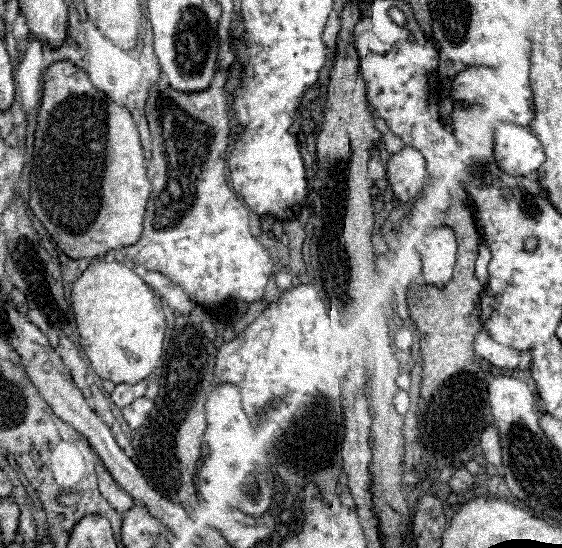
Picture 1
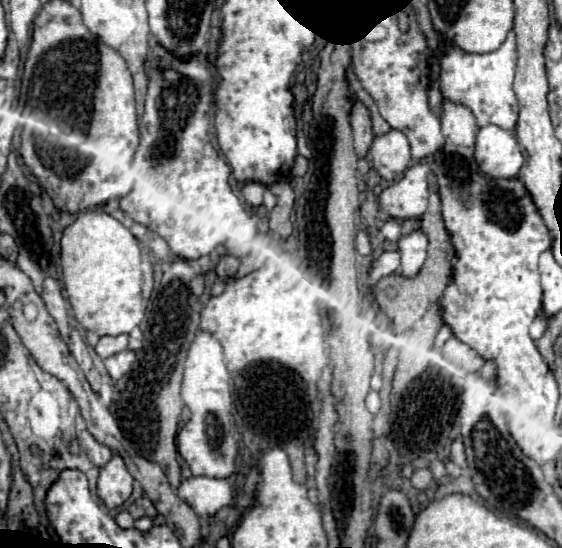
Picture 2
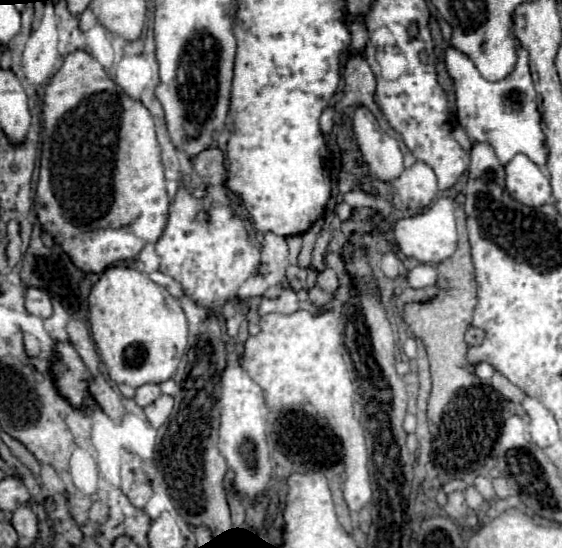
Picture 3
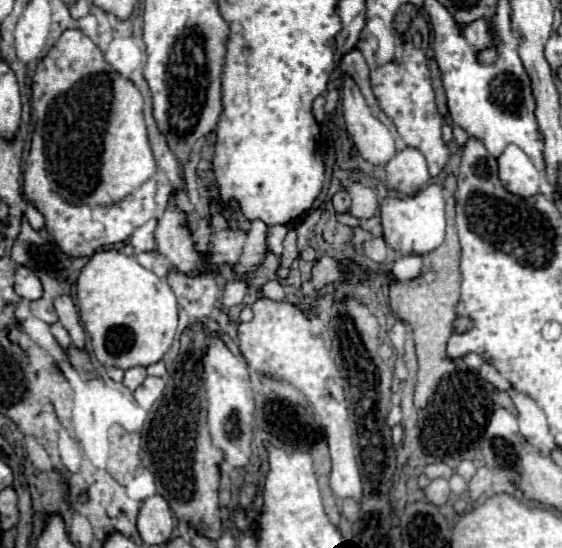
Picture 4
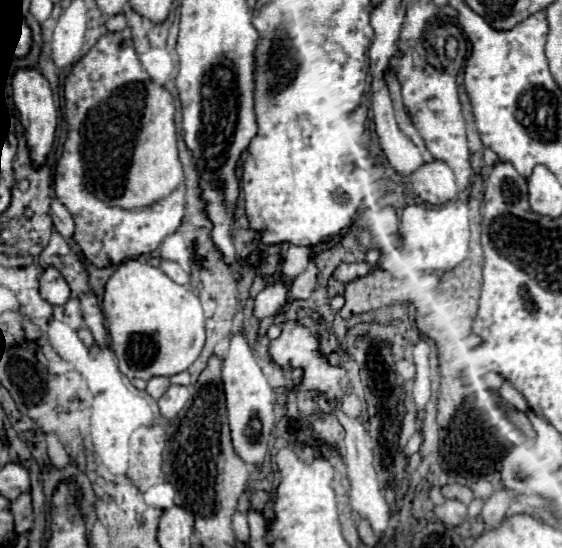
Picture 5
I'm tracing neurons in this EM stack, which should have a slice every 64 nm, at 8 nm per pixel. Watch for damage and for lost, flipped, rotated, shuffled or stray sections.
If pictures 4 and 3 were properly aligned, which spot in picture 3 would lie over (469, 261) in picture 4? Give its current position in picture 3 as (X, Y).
(480, 273)

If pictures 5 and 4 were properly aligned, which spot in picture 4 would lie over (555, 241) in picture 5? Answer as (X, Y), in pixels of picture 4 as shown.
(530, 222)

